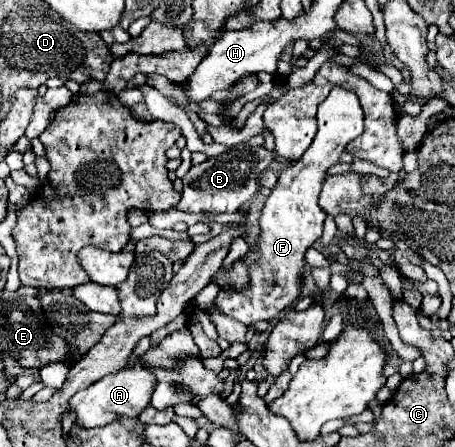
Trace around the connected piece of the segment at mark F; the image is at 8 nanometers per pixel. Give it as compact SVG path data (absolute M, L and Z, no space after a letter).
M334 86L317 110L317 122L319 130L313 144L305 150L301 160L279 172L279 182L263 206L263 214L259 218L259 248L251 248L251 252L243 256L243 260L249 264L249 290L215 300L215 306L221 314L239 320L245 326L251 326L257 320L273 320L299 296L305 250L317 238L321 238L327 216L327 212L317 204L321 184L327 178L327 170L339 162L339 156L345 152L347 144L364 131L364 112L357 94L353 90Z

